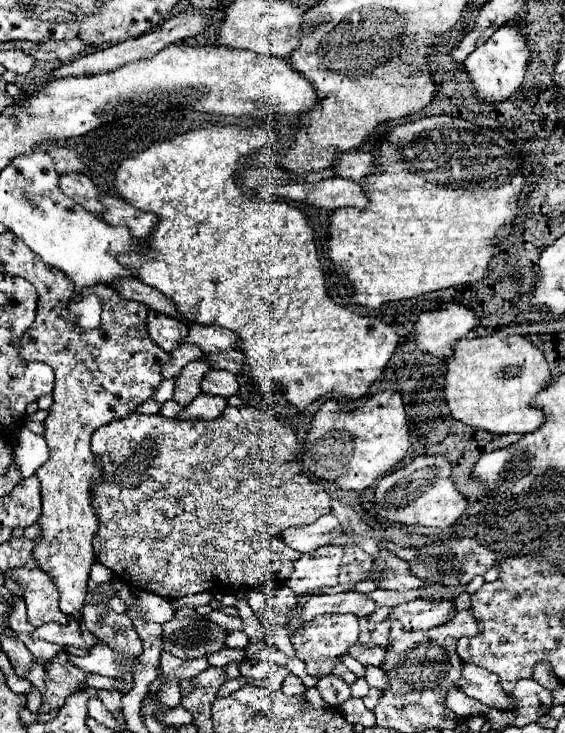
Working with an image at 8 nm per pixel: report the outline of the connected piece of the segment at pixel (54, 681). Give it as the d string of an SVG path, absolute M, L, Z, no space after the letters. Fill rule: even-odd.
M58 652L50 664L44 664L44 684L46 684L46 694L42 698L40 712L46 714L52 708L64 706L64 700L78 690L78 684L84 682L84 672L68 662L66 652Z

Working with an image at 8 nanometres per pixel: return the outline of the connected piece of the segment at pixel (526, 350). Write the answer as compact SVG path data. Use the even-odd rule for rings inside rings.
M494 332L470 340L458 340L458 344L452 346L452 356L446 360L444 370L444 398L448 402L450 414L472 428L488 430L494 434L528 434L540 428L540 424L544 424L544 412L540 408L532 408L530 404L546 382L548 362L544 360L544 354L526 336Z

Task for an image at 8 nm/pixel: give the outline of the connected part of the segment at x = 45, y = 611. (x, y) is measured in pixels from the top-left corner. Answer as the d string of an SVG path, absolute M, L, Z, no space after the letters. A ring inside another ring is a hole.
M16 568L10 576L24 588L22 600L26 602L28 622L32 626L42 626L46 622L68 624L68 616L58 608L58 590L46 572L40 568Z

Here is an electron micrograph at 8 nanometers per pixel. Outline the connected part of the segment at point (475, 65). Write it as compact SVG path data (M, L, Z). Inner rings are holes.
M512 20L488 38L480 48L476 48L464 62L464 70L472 80L472 88L482 104L500 104L508 100L522 84L524 72L528 68L530 50L526 48L526 38L520 32L520 22Z

